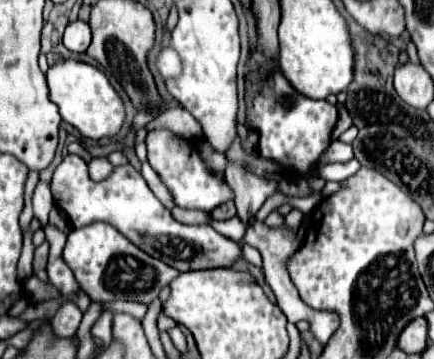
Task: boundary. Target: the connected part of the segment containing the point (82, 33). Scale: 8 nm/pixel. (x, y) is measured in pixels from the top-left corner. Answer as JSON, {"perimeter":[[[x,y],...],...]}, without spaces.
{"perimeter":[[[74,21],[64,31],[64,45],[74,53],[84,53],[90,45],[90,25],[84,21]]]}

